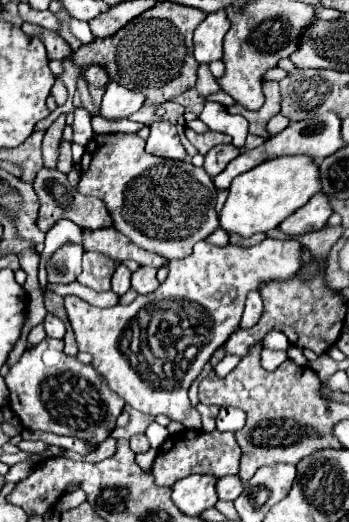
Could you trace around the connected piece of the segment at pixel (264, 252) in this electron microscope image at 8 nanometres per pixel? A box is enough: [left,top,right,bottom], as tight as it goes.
[64,238,306,430]

